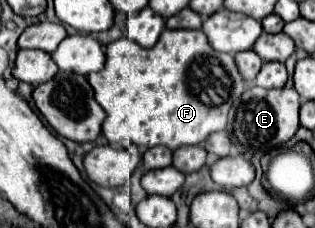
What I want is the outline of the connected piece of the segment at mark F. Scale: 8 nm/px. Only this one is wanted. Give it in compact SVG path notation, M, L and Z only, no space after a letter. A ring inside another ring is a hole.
M164 30L154 48L144 50L130 38L120 38L106 46L106 66L100 72L88 76L96 102L104 108L106 120L102 134L110 144L130 140L140 148L152 148L158 144L176 150L180 146L196 146L208 138L208 134L226 130L226 116L234 100L244 92L244 80L236 68L232 54L222 54L208 46L202 30Z

